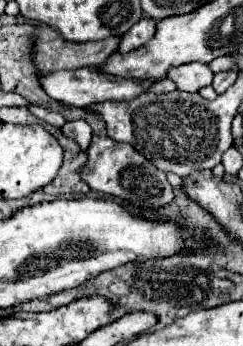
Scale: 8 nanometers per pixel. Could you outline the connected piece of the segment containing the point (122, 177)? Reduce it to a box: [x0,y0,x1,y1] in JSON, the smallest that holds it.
[82,136,174,208]

